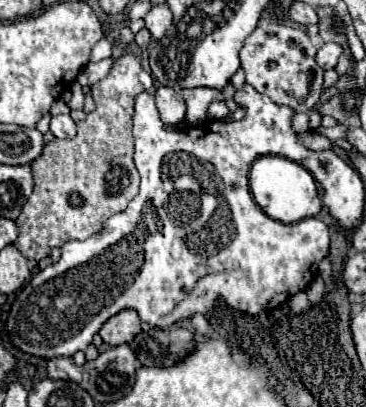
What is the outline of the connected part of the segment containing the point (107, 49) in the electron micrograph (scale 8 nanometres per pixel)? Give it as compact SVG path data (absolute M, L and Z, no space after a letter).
M101 38L101 40L95 44L93 52L91 52L91 62L99 62L99 60L109 58L109 56L111 56L111 42L109 42L107 38Z

